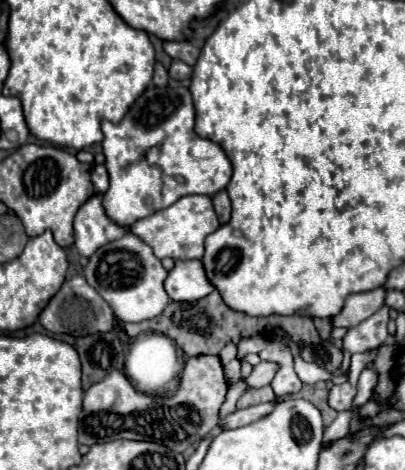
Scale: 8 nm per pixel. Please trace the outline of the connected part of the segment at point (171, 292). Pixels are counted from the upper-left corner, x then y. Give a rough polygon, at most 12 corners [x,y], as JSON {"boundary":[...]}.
{"boundary":[[178,259],[164,289],[172,301],[198,301],[214,287],[202,261]]}

